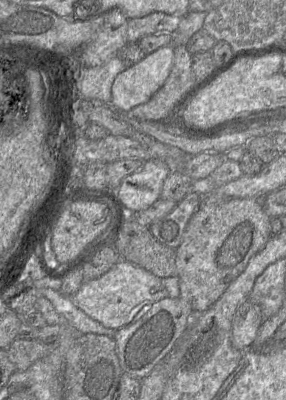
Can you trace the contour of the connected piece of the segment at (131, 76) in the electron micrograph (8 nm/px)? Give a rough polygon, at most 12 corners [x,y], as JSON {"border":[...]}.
{"border":[[173,43],[121,72],[111,103],[127,113],[167,80]]}

